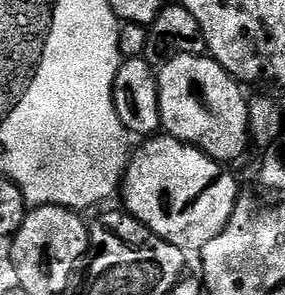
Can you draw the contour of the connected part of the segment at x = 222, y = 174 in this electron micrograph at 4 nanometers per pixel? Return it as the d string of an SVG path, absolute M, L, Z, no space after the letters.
M164 133L144 140L145 147L132 152L129 166L125 169L125 178L119 188L119 199L122 199L124 210L134 215L138 221L151 233L163 237L171 245L186 253L200 253L211 241L223 231L235 204L239 198L237 179L217 160L204 155L198 147L191 147L188 143L181 143L172 135Z

